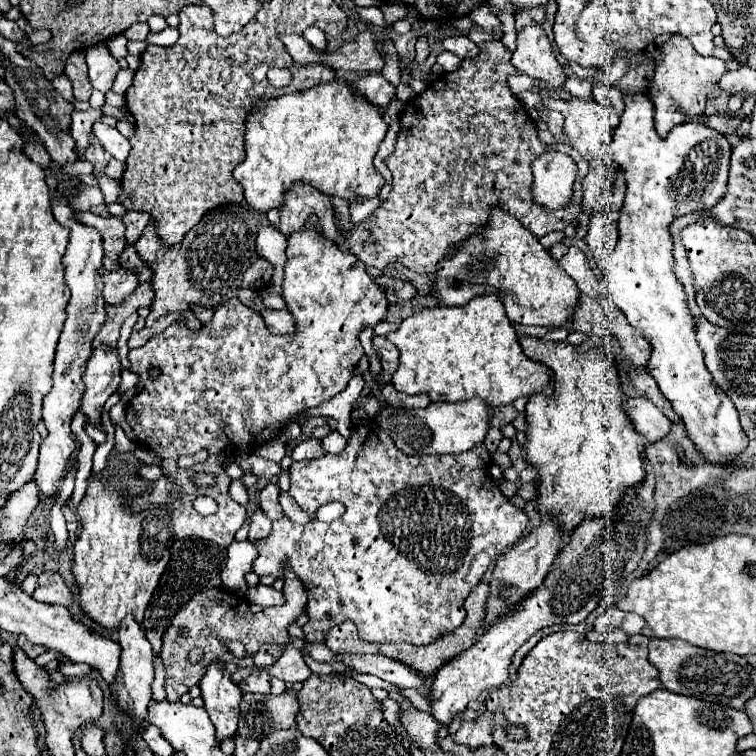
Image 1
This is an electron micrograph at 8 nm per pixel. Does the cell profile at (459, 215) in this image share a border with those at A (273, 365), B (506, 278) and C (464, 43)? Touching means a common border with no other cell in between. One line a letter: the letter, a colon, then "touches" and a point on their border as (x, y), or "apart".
A: touches (358, 259)
B: touches (485, 226)
C: touches (472, 56)

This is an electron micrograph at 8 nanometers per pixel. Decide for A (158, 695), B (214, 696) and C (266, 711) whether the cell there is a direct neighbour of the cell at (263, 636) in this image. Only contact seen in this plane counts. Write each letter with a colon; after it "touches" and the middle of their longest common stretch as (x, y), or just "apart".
A: touches (165, 676)
B: touches (207, 667)
C: apart

